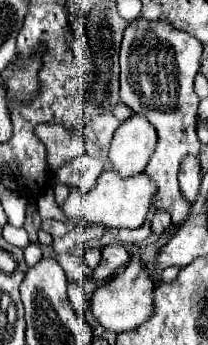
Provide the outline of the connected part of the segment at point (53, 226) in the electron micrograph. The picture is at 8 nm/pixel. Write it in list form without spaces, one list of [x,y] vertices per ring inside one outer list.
[[[42,220],[42,230],[46,230],[50,236],[64,236],[68,232],[66,224],[60,220]]]

